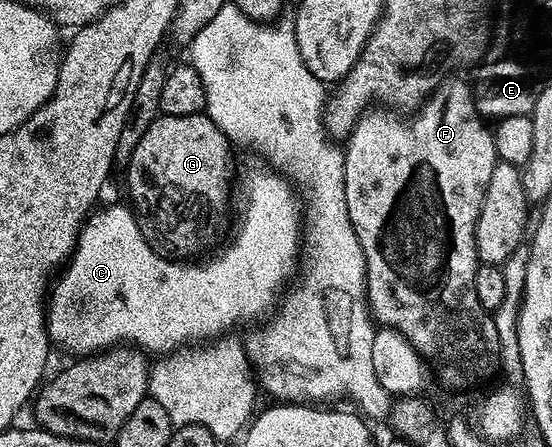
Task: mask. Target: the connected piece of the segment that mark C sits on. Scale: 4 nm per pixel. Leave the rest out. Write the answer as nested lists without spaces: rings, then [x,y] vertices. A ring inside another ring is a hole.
[[[261,166],[252,168],[246,175],[246,208],[242,211],[242,220],[238,223],[238,232],[235,233],[234,240],[223,249],[222,255],[208,260],[207,263],[190,263],[194,261],[173,263],[172,260],[157,255],[154,252],[157,250],[142,235],[142,231],[138,227],[138,220],[129,206],[106,207],[103,211],[95,210],[83,223],[82,230],[78,233],[78,242],[68,262],[61,268],[61,271],[63,270],[62,276],[58,280],[56,280],[57,278],[53,280],[52,290],[48,295],[48,310],[44,315],[49,342],[53,346],[55,343],[56,346],[71,351],[74,357],[89,357],[119,345],[133,345],[143,353],[149,353],[151,356],[154,354],[154,357],[162,357],[167,353],[177,352],[187,345],[194,345],[199,341],[213,341],[219,336],[225,336],[227,333],[234,331],[233,327],[237,323],[242,323],[245,319],[258,319],[271,306],[270,311],[279,302],[280,296],[283,294],[282,283],[288,282],[290,278],[292,278],[291,280],[295,278],[294,262],[299,262],[300,259],[300,236],[304,231],[304,211],[303,208],[298,208],[298,195],[290,188],[292,186],[291,180],[269,166]]]

